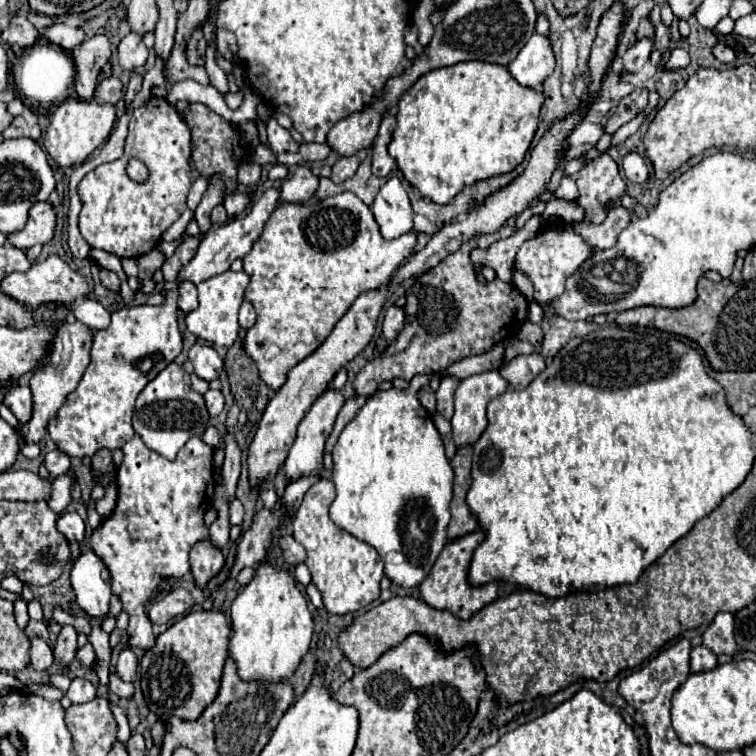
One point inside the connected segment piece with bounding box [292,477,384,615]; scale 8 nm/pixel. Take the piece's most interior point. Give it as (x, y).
(347, 571)

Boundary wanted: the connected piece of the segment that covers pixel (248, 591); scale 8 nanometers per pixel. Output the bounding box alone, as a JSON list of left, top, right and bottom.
[228,563,312,683]

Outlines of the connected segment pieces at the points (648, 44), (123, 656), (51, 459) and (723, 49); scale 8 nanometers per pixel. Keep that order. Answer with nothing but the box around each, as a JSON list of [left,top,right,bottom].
[[624,39,652,73],[115,649,138,681],[44,449,70,483],[714,43,736,63]]

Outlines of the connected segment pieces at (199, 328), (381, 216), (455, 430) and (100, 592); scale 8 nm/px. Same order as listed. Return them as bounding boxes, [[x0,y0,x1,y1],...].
[[186,271,250,347],[370,177,414,239],[450,371,508,447],[70,549,110,617]]

